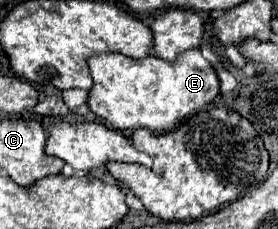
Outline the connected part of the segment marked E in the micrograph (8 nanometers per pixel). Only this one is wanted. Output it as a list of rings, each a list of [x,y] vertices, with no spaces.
[[[198,48],[184,52],[174,64],[156,56],[136,60],[116,52],[92,56],[88,64],[94,78],[88,106],[116,130],[146,128],[152,132],[172,132],[180,120],[194,116],[220,96],[216,68]]]

